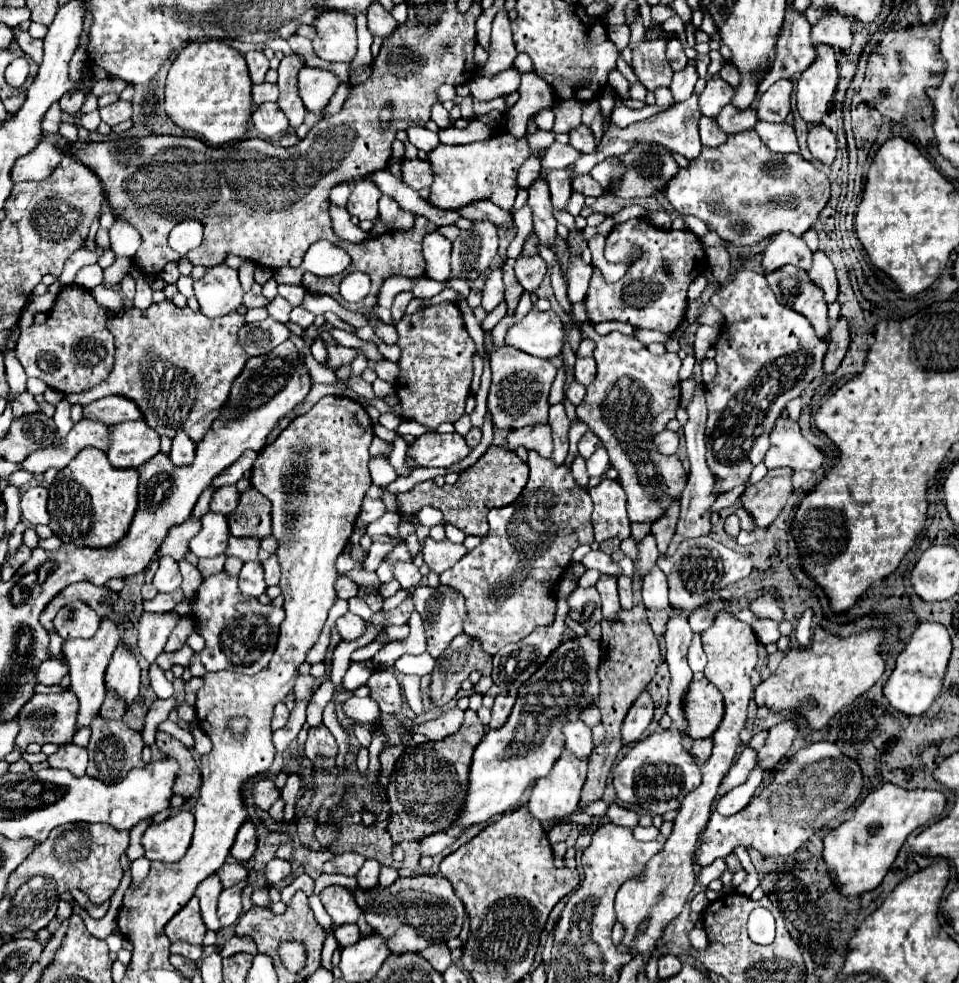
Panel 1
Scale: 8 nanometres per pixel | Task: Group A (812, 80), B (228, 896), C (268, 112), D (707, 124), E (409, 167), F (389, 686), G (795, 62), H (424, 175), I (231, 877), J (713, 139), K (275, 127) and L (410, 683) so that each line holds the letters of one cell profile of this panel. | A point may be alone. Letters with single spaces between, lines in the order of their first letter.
A
B
C K
D J
E H
F
G
I
L

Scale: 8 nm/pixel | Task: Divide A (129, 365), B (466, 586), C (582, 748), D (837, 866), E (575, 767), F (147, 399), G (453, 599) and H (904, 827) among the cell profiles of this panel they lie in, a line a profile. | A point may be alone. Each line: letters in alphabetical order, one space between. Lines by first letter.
A F
B
C
D H
E
G

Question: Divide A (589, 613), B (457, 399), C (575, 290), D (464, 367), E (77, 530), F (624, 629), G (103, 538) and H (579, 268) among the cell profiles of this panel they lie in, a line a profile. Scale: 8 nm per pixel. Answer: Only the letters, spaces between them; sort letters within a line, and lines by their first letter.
A
B D
C H
E G
F

